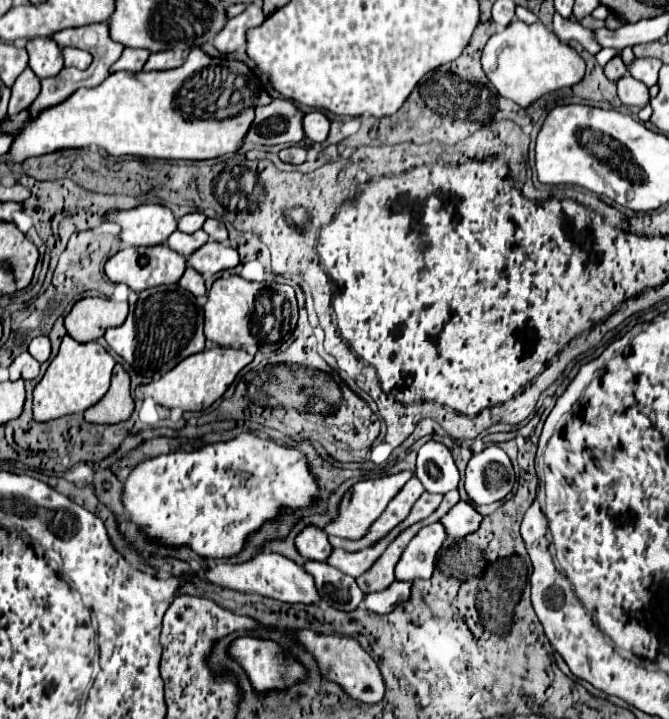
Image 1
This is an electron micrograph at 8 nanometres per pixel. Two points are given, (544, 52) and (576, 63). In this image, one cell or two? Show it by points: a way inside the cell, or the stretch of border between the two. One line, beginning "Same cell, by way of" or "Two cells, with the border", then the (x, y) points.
Same cell, by way of (560, 55)

